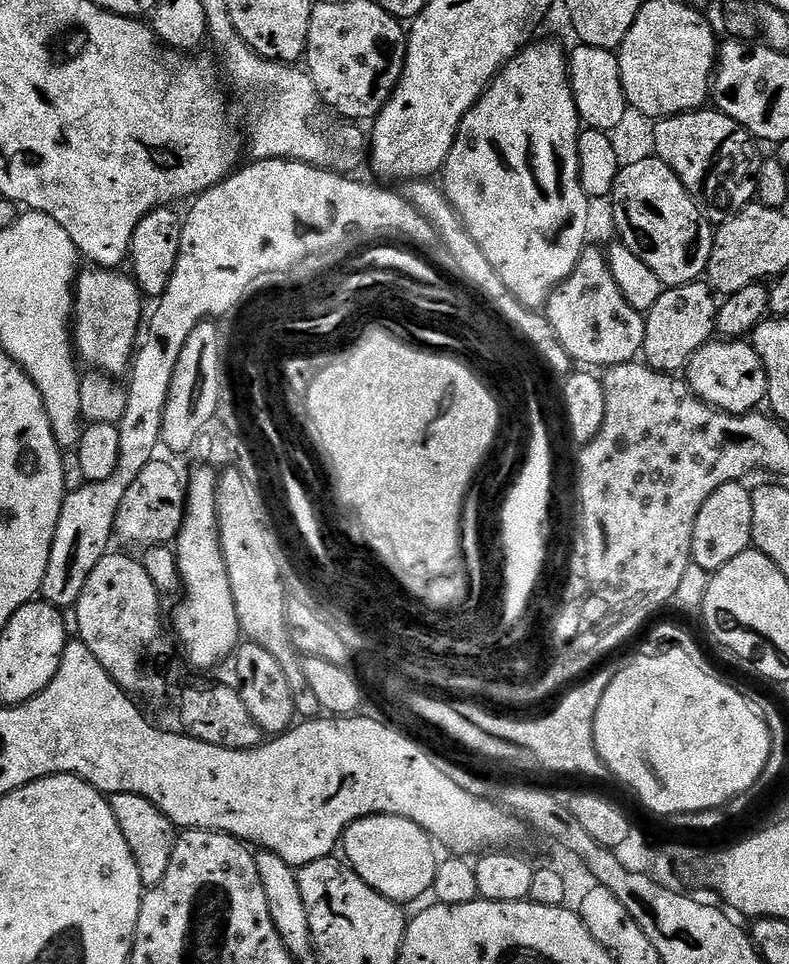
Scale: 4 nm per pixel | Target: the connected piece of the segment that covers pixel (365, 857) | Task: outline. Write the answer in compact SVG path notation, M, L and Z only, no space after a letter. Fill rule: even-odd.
M364 816L354 822L344 832L342 841L343 859L361 876L366 883L387 900L395 900L401 906L408 906L411 900L432 892L432 883L436 877L438 863L437 845L427 832L423 832L417 824L401 816Z

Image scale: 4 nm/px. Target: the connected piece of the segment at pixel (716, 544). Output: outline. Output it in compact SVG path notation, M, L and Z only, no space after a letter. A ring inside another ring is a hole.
M743 483L718 486L710 498L698 510L692 535L692 563L697 564L709 574L717 572L730 558L752 548L752 527L754 526L754 506L751 491Z

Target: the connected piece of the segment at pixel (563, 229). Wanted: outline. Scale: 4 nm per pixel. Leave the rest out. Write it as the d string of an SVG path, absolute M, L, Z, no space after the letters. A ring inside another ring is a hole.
M533 42L527 48L508 61L499 72L496 73L495 80L489 84L483 96L477 100L474 107L462 118L460 128L456 132L456 141L446 158L442 169L442 189L448 196L449 202L456 209L457 215L463 220L465 227L475 242L482 248L482 253L486 254L491 266L498 276L505 283L506 290L510 292L528 309L540 310L545 307L548 296L559 288L560 283L566 279L574 270L578 262L580 253L586 247L584 239L588 236L588 204L590 197L585 194L580 185L580 163L578 162L578 141L582 131L582 113L576 108L576 93L570 75L570 60L556 44L539 44Z

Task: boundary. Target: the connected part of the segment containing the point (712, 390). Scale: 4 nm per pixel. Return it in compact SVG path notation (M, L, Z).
M716 338L702 345L688 359L686 383L697 398L733 416L759 409L768 394L766 370L751 343L740 338Z

